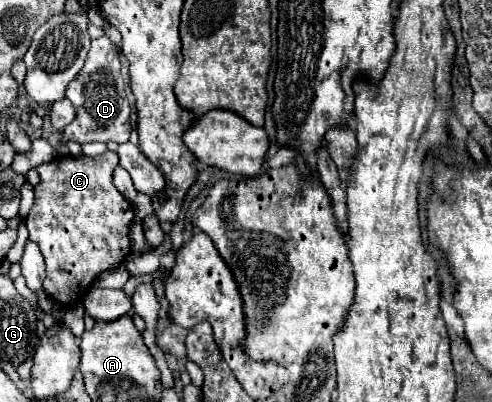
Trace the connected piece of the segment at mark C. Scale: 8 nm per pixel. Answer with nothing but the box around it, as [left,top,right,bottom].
[27,150,133,306]

